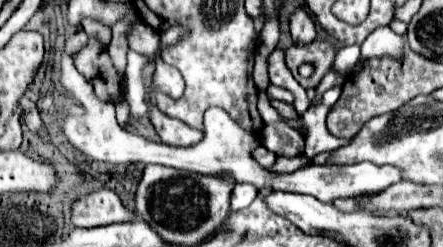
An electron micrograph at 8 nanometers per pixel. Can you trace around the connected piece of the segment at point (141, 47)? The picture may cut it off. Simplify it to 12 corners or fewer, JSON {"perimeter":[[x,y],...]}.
{"perimeter":[[140,22],[130,50],[156,58],[158,32]]}

